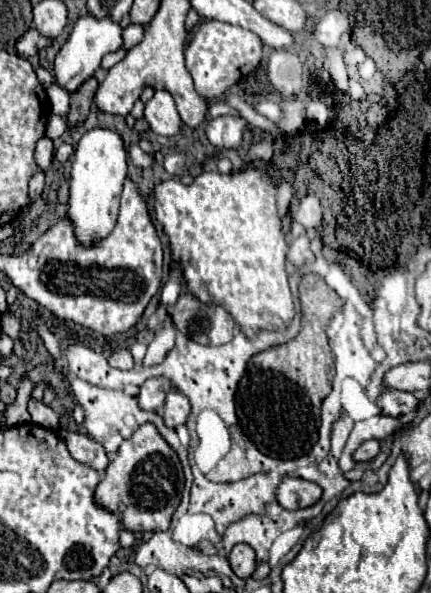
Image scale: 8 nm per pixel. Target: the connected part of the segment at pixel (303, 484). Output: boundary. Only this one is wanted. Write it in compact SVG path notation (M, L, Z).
M284 476L276 490L276 500L286 510L312 506L320 496L322 496L322 488L318 484L292 476Z

